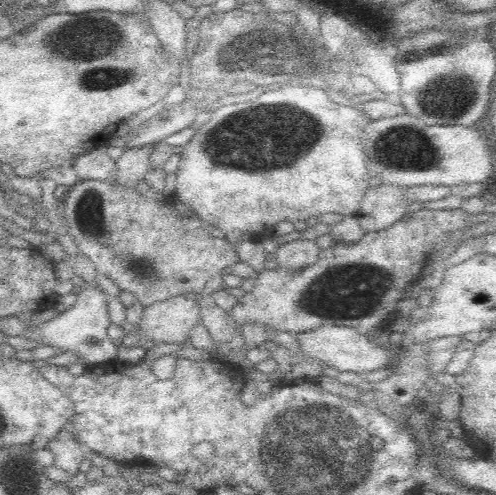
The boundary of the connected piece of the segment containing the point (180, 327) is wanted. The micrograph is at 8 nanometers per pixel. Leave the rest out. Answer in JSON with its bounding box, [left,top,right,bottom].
[137,295,200,345]

